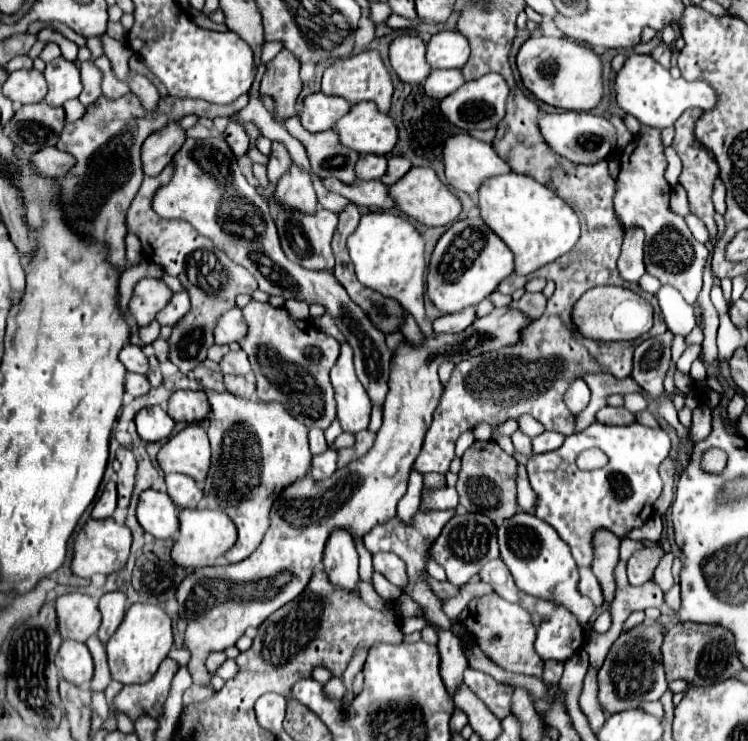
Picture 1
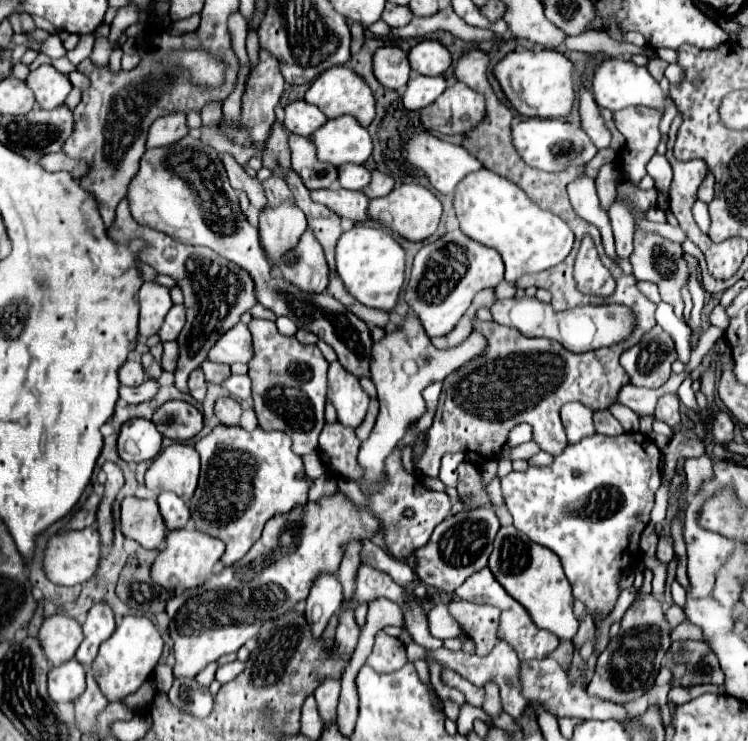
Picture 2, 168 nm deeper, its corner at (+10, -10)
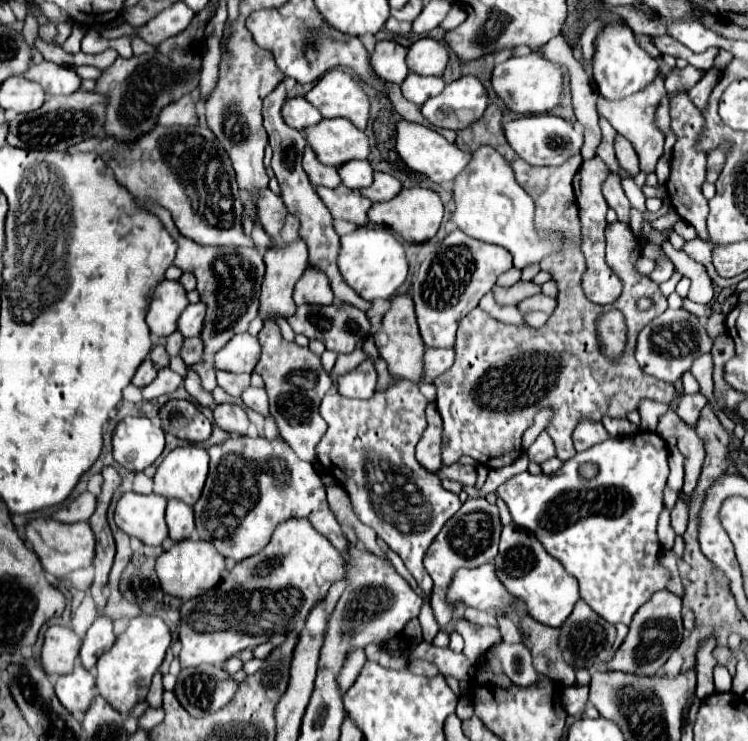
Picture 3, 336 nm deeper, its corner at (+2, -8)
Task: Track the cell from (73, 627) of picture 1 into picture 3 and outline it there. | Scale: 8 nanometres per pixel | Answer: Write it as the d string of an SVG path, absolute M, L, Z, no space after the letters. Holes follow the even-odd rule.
M50 626L44 636L40 660L46 672L50 672L50 676L72 672L82 646L78 634L68 626Z

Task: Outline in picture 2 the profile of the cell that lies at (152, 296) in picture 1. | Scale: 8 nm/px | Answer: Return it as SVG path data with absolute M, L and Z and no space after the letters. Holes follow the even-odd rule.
M144 282L138 292L140 302L140 336L148 338L156 334L172 308L170 290L158 282Z

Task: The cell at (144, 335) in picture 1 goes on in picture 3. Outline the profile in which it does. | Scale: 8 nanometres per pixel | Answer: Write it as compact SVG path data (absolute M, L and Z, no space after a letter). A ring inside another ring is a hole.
M176 330L166 338L166 350L169 356L178 356L184 337Z

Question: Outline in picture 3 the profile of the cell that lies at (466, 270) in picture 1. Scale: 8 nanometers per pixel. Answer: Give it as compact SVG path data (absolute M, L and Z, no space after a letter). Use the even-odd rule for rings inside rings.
M462 230L450 232L438 244L438 248L424 258L424 262L420 264L418 276L416 276L414 284L412 284L412 300L416 304L416 318L418 318L418 326L420 326L420 334L422 334L424 344L428 348L446 348L446 346L454 344L460 320L470 310L474 310L478 306L480 298L494 288L496 278L500 274L504 274L506 270L510 270L510 268L512 268L512 256L510 256L510 252L506 248L494 246L494 244L488 244L488 242L480 242L476 238L470 238Z

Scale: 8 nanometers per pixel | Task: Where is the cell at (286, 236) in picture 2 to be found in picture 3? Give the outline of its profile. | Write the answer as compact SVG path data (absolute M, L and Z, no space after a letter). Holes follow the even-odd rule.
M302 238L294 240L288 246L284 246L282 242L274 242L274 246L266 250L264 262L266 262L266 276L264 276L264 284L262 284L262 296L260 296L262 298L260 316L264 320L274 320L274 314L288 318L296 310L296 304L292 300L292 290L294 290L298 276L302 276L302 272L308 266L308 246Z

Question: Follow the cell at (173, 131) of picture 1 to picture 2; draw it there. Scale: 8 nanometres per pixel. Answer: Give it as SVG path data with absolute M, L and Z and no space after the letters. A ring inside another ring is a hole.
M168 114L168 116L162 116L162 118L154 120L154 126L150 126L146 146L148 148L168 146L170 142L178 142L186 134L188 134L186 116L184 114Z

